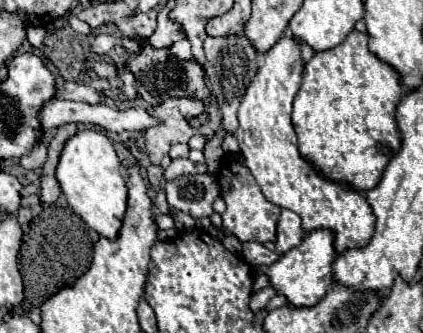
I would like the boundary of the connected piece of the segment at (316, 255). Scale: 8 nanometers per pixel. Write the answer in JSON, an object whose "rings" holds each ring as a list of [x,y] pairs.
{"rings":[[[320,228],[320,230],[308,232],[306,238],[296,248],[292,248],[284,256],[280,256],[280,260],[276,260],[276,264],[268,266],[266,274],[270,276],[270,284],[278,290],[278,294],[288,298],[288,304],[314,306],[322,300],[322,296],[334,284],[334,272],[332,272],[334,260],[336,260],[336,250],[334,250],[332,230]]]}

